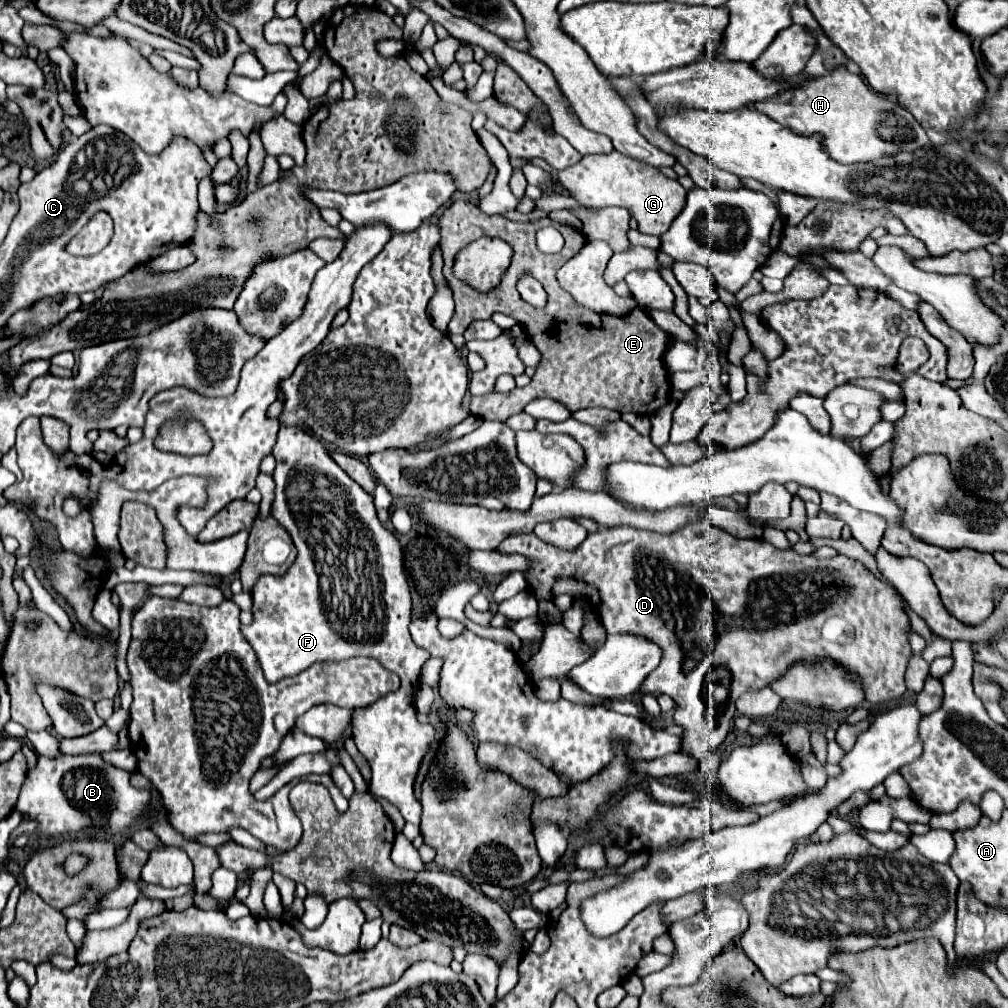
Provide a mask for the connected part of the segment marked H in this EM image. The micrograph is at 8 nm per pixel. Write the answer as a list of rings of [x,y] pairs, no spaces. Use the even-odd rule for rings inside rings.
[[[842,67],[832,75],[802,81],[798,87],[788,89],[770,101],[756,103],[754,107],[794,133],[820,133],[824,151],[844,165],[872,163],[880,157],[894,157],[894,153],[916,151],[932,145],[922,125],[906,109],[878,95],[860,75],[852,75]]]

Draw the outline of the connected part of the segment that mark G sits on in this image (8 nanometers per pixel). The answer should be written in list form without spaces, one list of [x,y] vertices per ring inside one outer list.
[[[618,151],[606,155],[588,155],[582,157],[576,165],[558,173],[558,179],[566,189],[570,189],[572,197],[590,207],[624,207],[638,221],[640,233],[662,235],[668,231],[672,221],[680,215],[686,201],[686,189],[676,181],[666,177],[656,167],[648,167],[636,159],[624,157]]]

